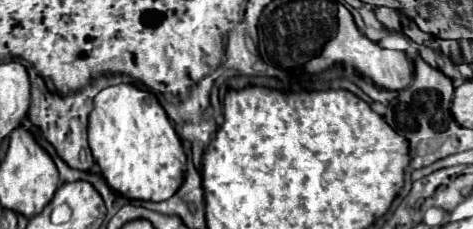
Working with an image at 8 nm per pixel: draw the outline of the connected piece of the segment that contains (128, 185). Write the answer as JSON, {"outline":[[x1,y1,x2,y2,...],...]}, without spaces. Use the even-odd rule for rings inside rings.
{"outline":[[133,84,109,86,95,96,95,108,89,114,89,148,109,188,129,200,163,202,183,182,187,156,173,124,155,94]]}

